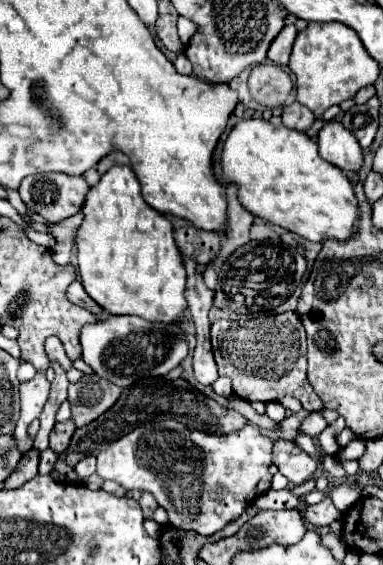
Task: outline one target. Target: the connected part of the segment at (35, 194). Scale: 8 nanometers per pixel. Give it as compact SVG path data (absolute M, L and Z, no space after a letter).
M44 174L22 180L20 198L28 210L38 212L48 222L60 222L74 216L86 200L90 186L82 176Z

